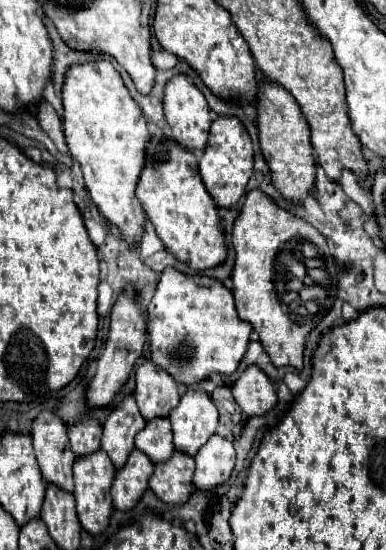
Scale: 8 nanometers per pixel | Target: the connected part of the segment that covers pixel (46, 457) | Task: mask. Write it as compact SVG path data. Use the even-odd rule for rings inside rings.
M45 410L33 420L31 438L43 478L71 492L75 456L69 448L67 424L57 414Z

